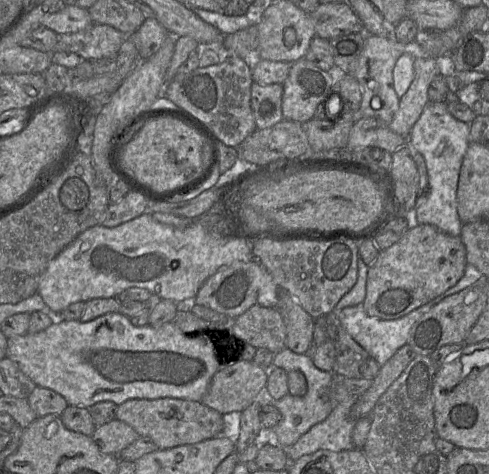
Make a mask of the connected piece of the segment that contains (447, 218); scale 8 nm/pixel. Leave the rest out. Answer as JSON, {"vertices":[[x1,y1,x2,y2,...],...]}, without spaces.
{"vertices":[[428,102,419,119,413,125,409,134,409,144,420,152,425,158,428,171,428,186,418,199,416,218,419,224,431,224,441,231,451,235,460,236,462,222,457,211,457,187,463,157,470,143,470,124,458,120,447,109,446,102]]}

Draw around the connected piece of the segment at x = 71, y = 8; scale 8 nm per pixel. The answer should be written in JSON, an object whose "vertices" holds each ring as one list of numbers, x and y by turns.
{"vertices":[[76,3,66,6,61,11,45,14,41,26,49,28,57,34,70,34,84,31,94,24,87,9]]}

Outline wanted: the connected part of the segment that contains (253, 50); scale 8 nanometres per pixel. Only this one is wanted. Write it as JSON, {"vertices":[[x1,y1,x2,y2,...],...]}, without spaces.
{"vertices":[[257,25,226,34,222,45,229,54,243,59,251,69,261,60]]}

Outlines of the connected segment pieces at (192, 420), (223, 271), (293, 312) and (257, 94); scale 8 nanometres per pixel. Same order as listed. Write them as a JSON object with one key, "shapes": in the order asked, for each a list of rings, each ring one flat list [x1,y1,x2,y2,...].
{"shapes":[[[171,397,127,400,118,405,116,418,130,425,139,436,150,438,159,449,194,444,222,435,229,423,229,415,223,415,201,401]],[[234,262,221,267,199,288,194,302,233,318,257,304,261,265,253,262]],[[280,287,277,308,286,325,286,347,295,353,306,353,312,342,315,319]],[[252,84,251,108,257,129,272,127,283,120,282,96,282,84]]]}

